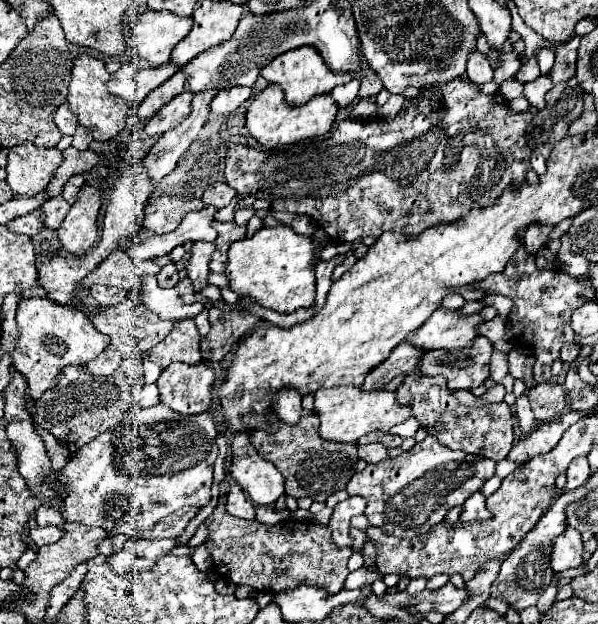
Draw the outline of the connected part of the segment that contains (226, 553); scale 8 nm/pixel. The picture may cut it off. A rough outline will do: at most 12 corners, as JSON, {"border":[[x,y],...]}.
{"border":[[205,520],[215,572],[261,592],[343,590],[353,550],[329,526]]}

